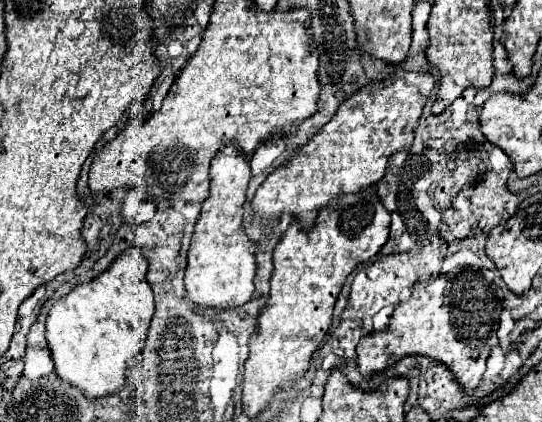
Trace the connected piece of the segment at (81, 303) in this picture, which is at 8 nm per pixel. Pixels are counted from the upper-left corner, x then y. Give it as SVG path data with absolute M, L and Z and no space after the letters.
M129 247L111 263L109 269L105 269L93 281L77 285L51 307L47 317L47 343L55 359L57 375L79 387L87 397L117 393L127 379L127 359L135 357L145 345L151 317L153 291L147 283L147 257L137 247Z

